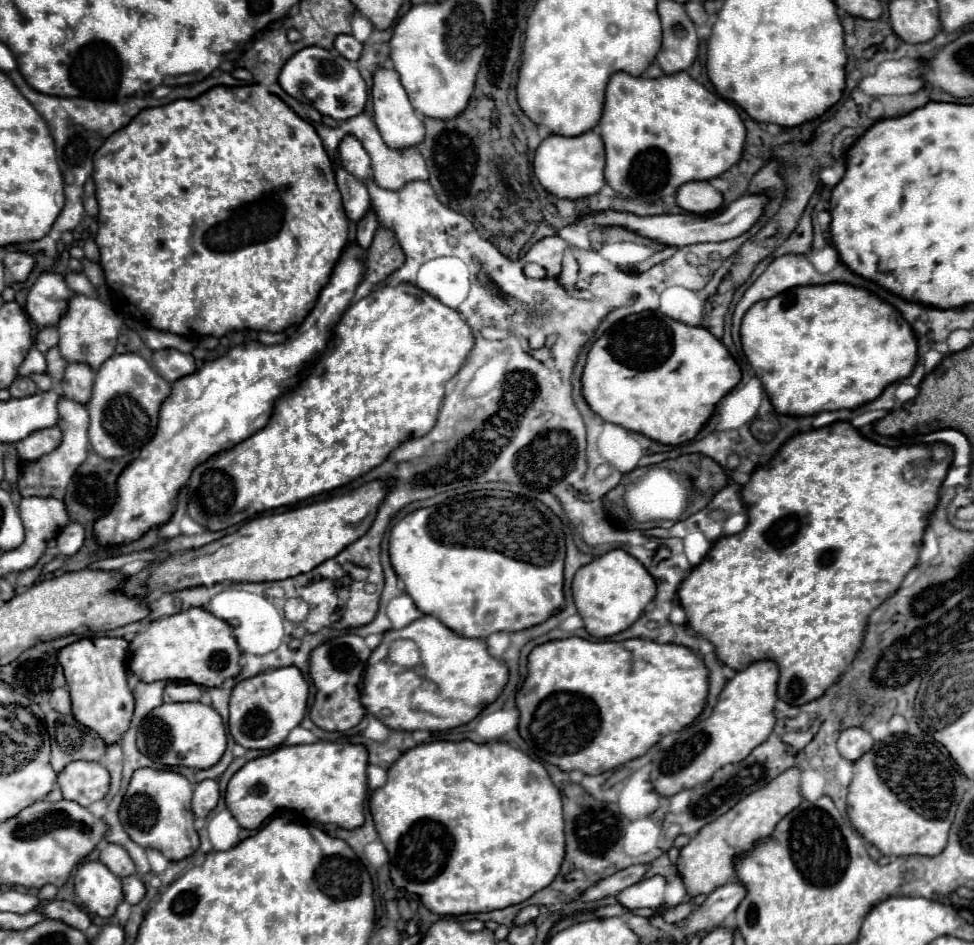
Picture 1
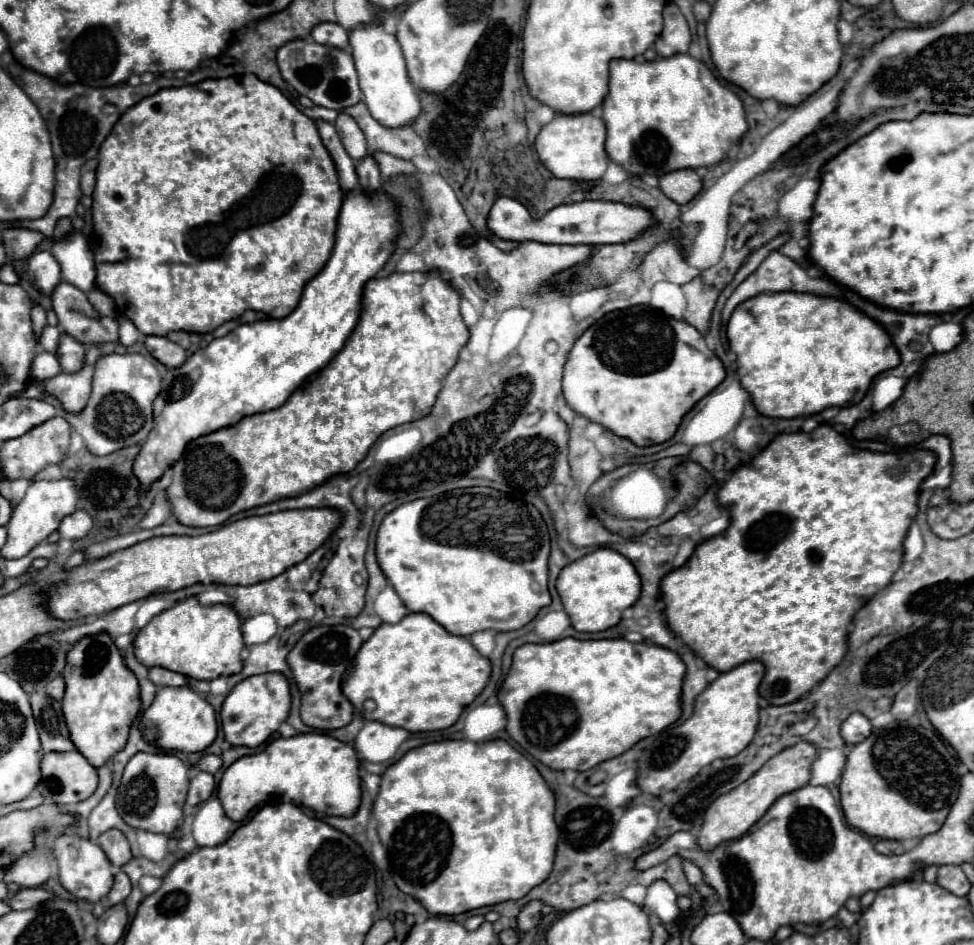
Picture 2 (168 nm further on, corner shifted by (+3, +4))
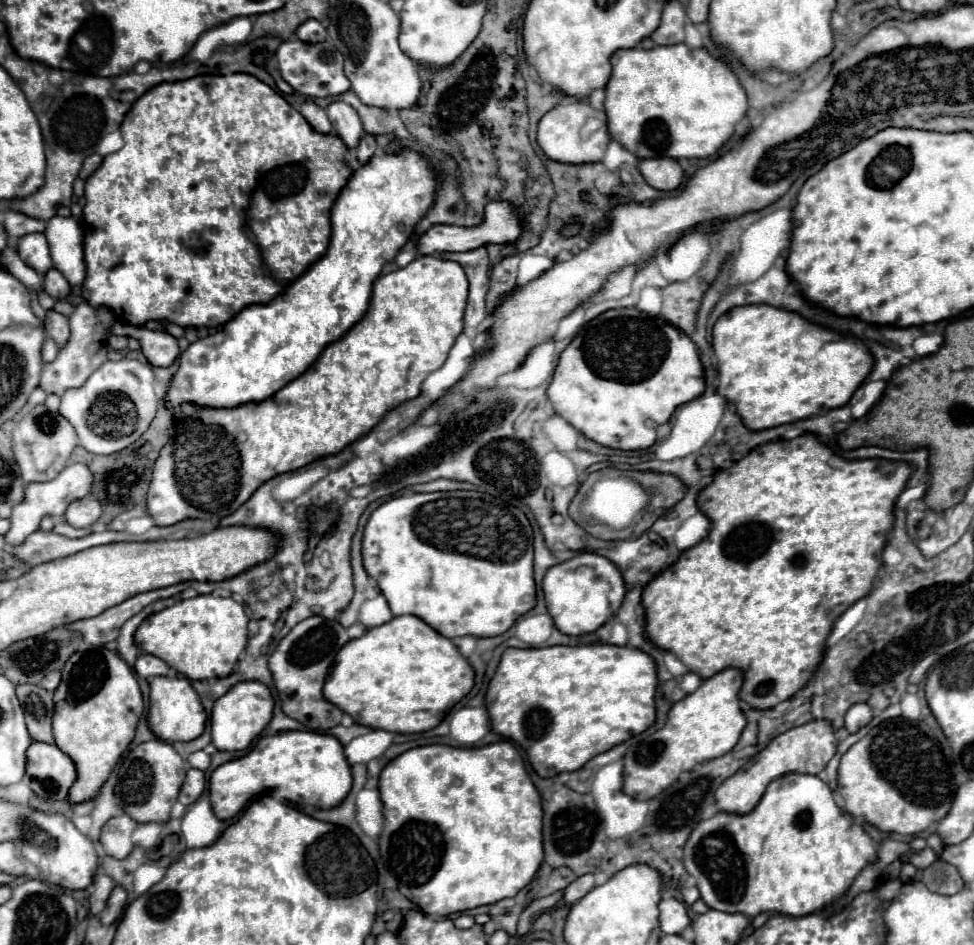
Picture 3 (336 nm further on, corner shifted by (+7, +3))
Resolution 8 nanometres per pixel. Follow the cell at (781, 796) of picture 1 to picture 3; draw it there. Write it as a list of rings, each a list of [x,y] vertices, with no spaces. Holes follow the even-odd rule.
[[[810,721],[806,725],[794,727],[770,741],[766,749],[762,749],[744,769],[734,773],[730,779],[726,779],[714,793],[716,809],[724,813],[738,813],[746,815],[754,811],[754,807],[760,803],[766,787],[782,779],[784,775],[790,773],[802,773],[802,775],[818,775],[826,763],[834,757],[836,753],[836,739],[834,739],[834,729],[830,727],[828,721]]]

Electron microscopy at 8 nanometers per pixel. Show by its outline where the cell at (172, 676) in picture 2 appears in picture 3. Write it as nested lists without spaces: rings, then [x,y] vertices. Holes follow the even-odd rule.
[[[140,655],[140,657],[136,659],[134,669],[136,669],[138,677],[146,677],[146,679],[170,675],[170,667],[168,667],[162,659],[158,659],[158,657],[154,657],[154,655]]]

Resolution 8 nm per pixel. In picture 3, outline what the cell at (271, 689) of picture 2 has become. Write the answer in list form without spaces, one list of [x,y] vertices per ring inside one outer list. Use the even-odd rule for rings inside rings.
[[[242,681],[222,695],[212,709],[210,729],[212,743],[220,751],[244,751],[250,743],[268,727],[274,713],[274,697],[270,689],[260,681]]]

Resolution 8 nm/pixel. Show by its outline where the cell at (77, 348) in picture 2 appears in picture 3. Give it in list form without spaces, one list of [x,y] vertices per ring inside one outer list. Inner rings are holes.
[[[48,311],[44,327],[46,327],[46,335],[56,341],[58,349],[66,347],[66,343],[70,339],[70,325],[68,325],[68,319],[64,315],[60,315],[56,311]]]

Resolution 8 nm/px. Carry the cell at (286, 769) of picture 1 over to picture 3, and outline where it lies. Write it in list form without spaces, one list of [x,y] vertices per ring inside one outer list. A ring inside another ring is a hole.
[[[286,731],[274,737],[260,737],[250,753],[220,765],[210,775],[210,803],[218,819],[236,817],[252,797],[262,793],[276,793],[282,799],[296,805],[314,805],[318,809],[334,809],[346,799],[350,789],[352,789],[352,773],[344,757],[344,747],[340,745],[336,737],[314,733],[314,731]]]

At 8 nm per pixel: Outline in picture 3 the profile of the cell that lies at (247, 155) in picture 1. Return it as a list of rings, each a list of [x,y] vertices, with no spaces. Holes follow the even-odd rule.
[[[232,73],[228,75],[198,75],[186,81],[176,81],[176,83],[160,83],[156,87],[152,87],[150,91],[146,91],[138,103],[134,103],[134,107],[126,113],[122,125],[120,125],[120,133],[122,139],[126,141],[124,147],[116,153],[110,153],[104,157],[102,165],[86,179],[86,205],[84,205],[84,217],[82,217],[82,227],[84,227],[84,261],[86,261],[86,281],[82,285],[82,297],[92,305],[92,307],[108,307],[114,317],[118,321],[126,321],[130,325],[138,325],[144,327],[148,321],[170,321],[176,323],[180,327],[216,327],[222,323],[228,323],[234,315],[238,315],[244,307],[254,305],[254,303],[270,303],[272,299],[276,299],[278,295],[282,295],[286,291],[288,283],[294,283],[312,263],[316,263],[328,249],[330,243],[330,207],[334,203],[334,199],[338,197],[338,193],[342,191],[342,187],[346,185],[346,179],[352,175],[352,171],[344,165],[344,153],[346,153],[346,145],[336,137],[336,135],[322,135],[318,131],[314,131],[310,127],[310,123],[292,107],[288,105],[270,85],[258,81],[256,77],[248,73]],[[240,199],[250,199],[248,205],[242,209],[240,207]]]

